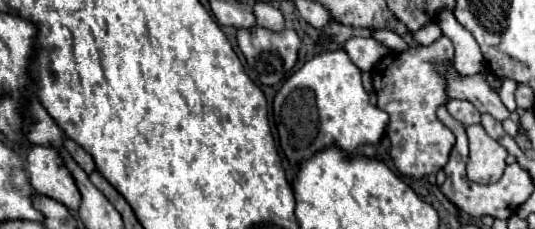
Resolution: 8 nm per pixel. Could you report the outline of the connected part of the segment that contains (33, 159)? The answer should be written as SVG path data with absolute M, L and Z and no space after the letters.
M54 145L30 147L26 155L26 171L38 193L64 203L70 211L78 211L80 191L76 189L76 181L72 181L72 173L64 169L60 151Z

